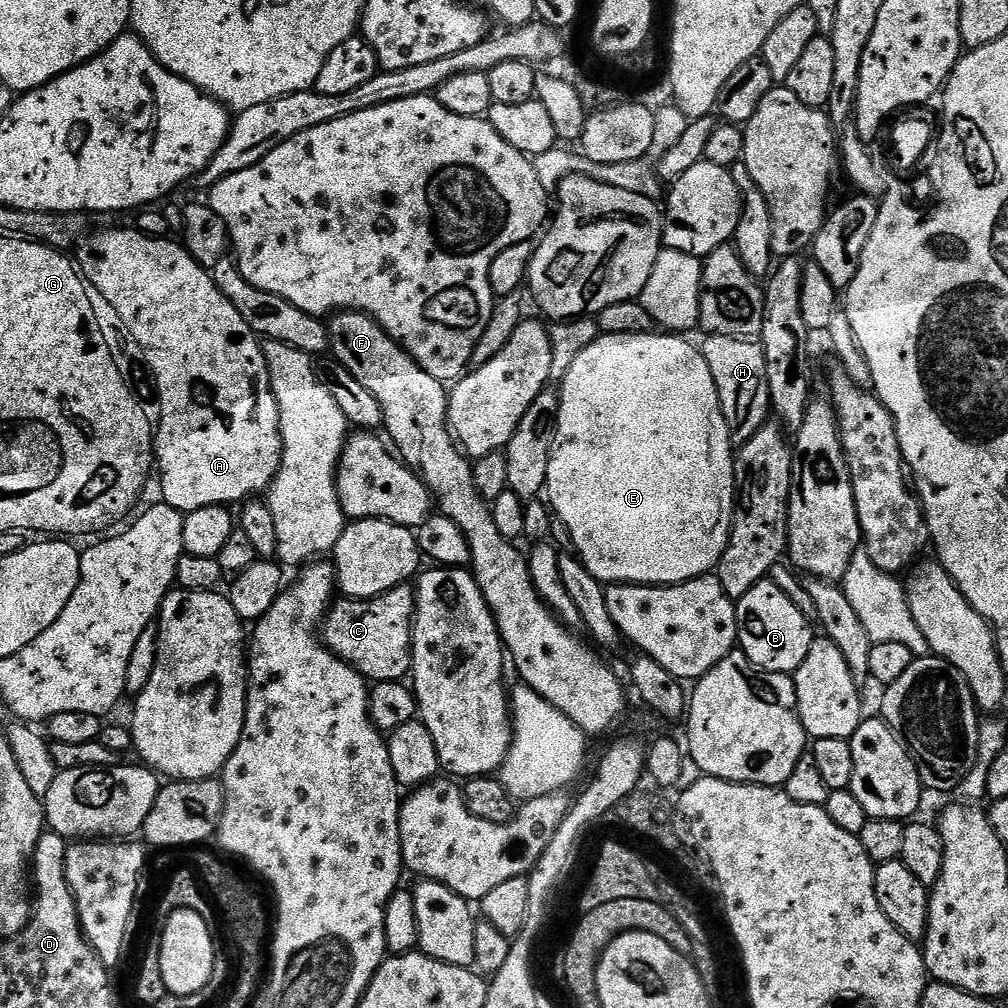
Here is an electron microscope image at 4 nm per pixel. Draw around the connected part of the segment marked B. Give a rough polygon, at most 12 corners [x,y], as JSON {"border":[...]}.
{"border":[[771,578],[736,601],[739,651],[795,674],[813,625]]}

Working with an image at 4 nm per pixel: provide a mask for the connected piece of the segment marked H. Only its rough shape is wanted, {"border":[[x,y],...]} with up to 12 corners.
{"border":[[703,337],[733,441],[770,420],[763,346]]}

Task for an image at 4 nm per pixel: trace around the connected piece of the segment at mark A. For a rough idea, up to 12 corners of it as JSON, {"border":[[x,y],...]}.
{"border":[[89,231],[78,268],[156,379],[185,514],[267,493],[256,331],[172,238]]}

